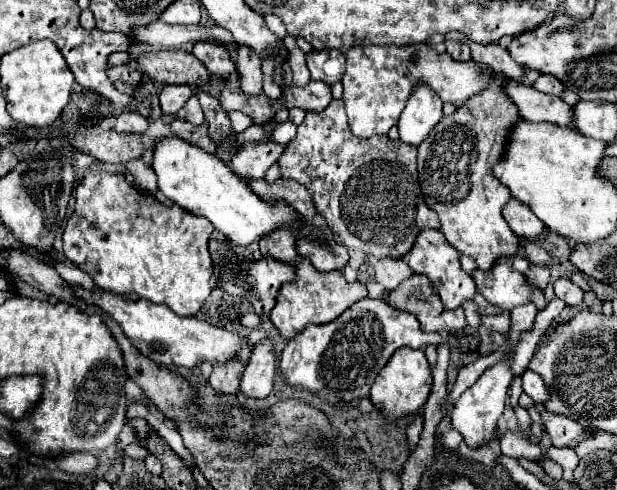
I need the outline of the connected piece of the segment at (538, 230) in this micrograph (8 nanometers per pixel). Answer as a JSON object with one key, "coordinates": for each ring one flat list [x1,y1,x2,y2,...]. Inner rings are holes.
{"coordinates":[[512,198,512,200,504,206,502,214,504,214,508,226,512,228,512,232,518,234,518,236,522,236,522,238,526,238,526,240,538,238,538,236,544,232,544,228,546,228,546,226,532,214,532,210,530,210,526,204,518,202,516,198]]}

